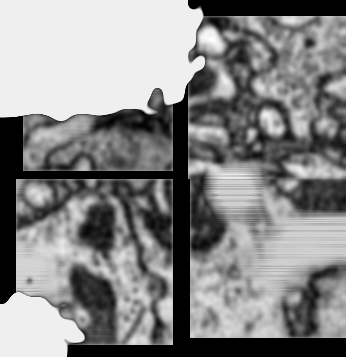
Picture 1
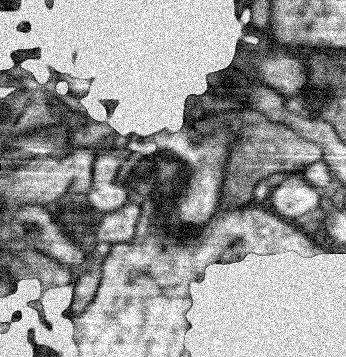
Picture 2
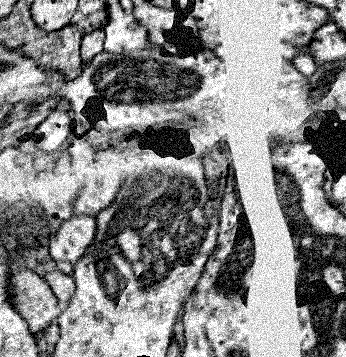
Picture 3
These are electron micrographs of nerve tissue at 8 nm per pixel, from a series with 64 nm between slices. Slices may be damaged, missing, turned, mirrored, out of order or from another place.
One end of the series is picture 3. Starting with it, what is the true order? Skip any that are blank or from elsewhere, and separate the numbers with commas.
3, 1, 2

